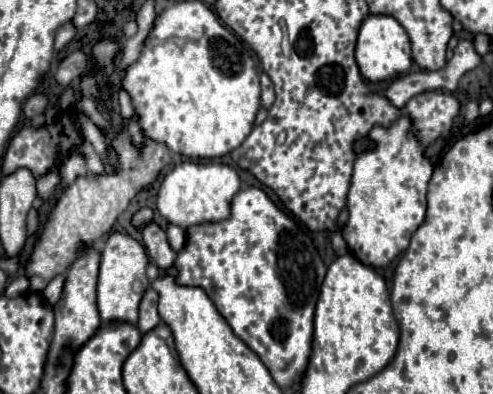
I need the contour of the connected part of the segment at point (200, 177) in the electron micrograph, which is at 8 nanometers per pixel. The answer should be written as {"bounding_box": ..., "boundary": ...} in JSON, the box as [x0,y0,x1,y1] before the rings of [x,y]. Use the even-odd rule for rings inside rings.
{"bounding_box":[157,161,239,229],"boundary":[[[185,161],[165,175],[157,195],[157,209],[169,223],[175,223],[183,229],[199,223],[217,223],[231,215],[231,199],[235,197],[239,187],[239,175],[229,165]]]}

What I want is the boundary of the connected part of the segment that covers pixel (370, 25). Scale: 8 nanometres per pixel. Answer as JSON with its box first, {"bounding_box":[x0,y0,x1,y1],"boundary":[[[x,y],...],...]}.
{"bounding_box":[355,15,413,83],"boundary":[[[369,15],[359,29],[355,59],[361,75],[371,83],[381,83],[387,79],[395,79],[395,75],[405,75],[413,65],[413,57],[409,37],[401,23],[389,15]]]}

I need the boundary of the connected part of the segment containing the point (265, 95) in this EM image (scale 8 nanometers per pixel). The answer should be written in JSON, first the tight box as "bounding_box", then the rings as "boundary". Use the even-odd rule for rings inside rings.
{"bounding_box":[261,73,275,109],"boundary":[[[263,73],[263,75],[261,75],[261,101],[263,101],[263,107],[269,109],[269,107],[273,105],[273,99],[275,99],[273,83],[271,83],[271,79]]]}

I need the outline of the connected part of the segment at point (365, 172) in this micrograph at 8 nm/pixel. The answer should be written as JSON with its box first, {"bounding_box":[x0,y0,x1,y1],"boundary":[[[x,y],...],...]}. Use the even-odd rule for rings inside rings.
{"bounding_box":[341,117,433,267],"boundary":[[[407,117],[397,119],[387,129],[381,125],[373,127],[369,137],[377,141],[377,149],[361,153],[355,161],[347,197],[349,221],[341,233],[349,251],[361,263],[369,267],[383,267],[407,249],[411,235],[425,219],[425,195],[433,165],[427,157],[423,157],[423,147],[411,133],[411,121]]]}

